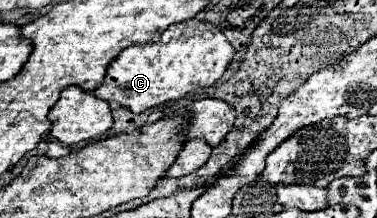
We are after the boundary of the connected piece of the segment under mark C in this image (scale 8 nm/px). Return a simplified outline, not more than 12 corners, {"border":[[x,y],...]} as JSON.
{"border":[[210,21],[126,47],[94,91],[132,113],[212,87],[236,49]]}

